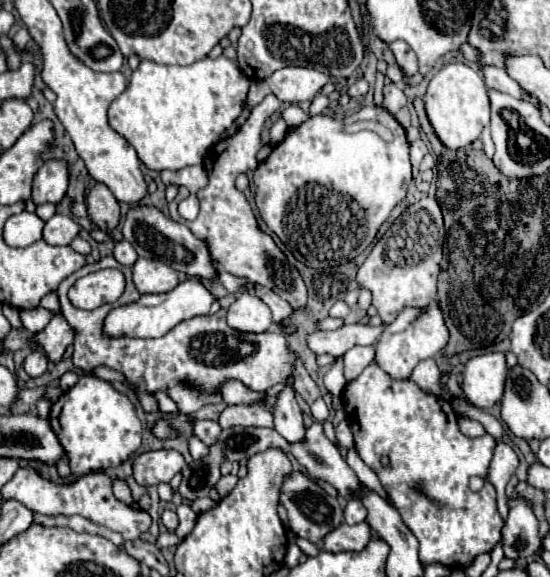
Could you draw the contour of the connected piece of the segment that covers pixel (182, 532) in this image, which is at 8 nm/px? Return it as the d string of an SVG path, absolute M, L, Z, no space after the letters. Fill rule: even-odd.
M182 503L178 509L176 509L176 513L178 513L178 521L180 521L180 525L176 527L176 535L180 537L180 539L184 539L186 535L190 535L190 531L194 529L194 523L196 523L196 513L190 509L190 505L188 503Z

